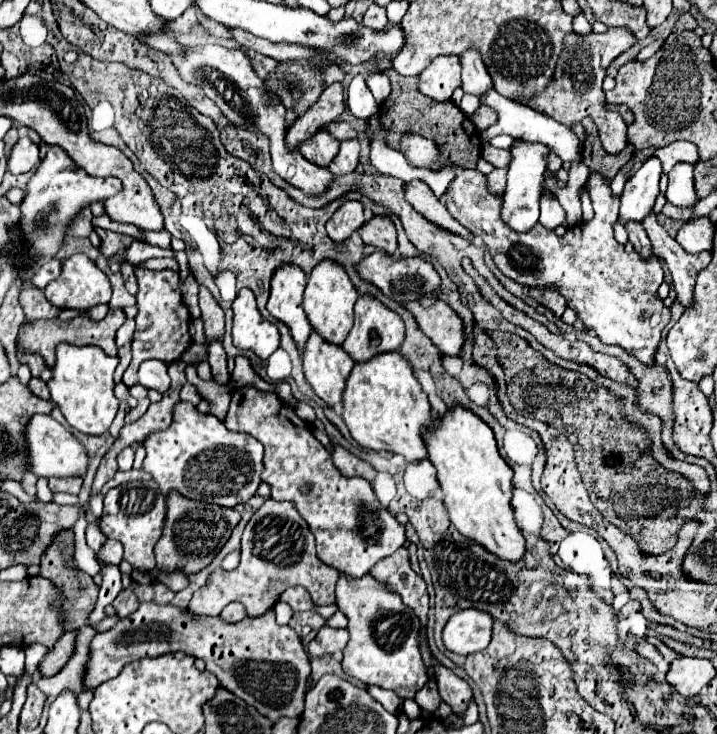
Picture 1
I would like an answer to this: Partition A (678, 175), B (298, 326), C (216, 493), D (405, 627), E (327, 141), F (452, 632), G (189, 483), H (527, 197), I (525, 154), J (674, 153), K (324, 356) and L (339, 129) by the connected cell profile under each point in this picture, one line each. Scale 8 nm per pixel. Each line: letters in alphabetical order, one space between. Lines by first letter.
A
B
C G
D
E
F
H I
J
K
L

